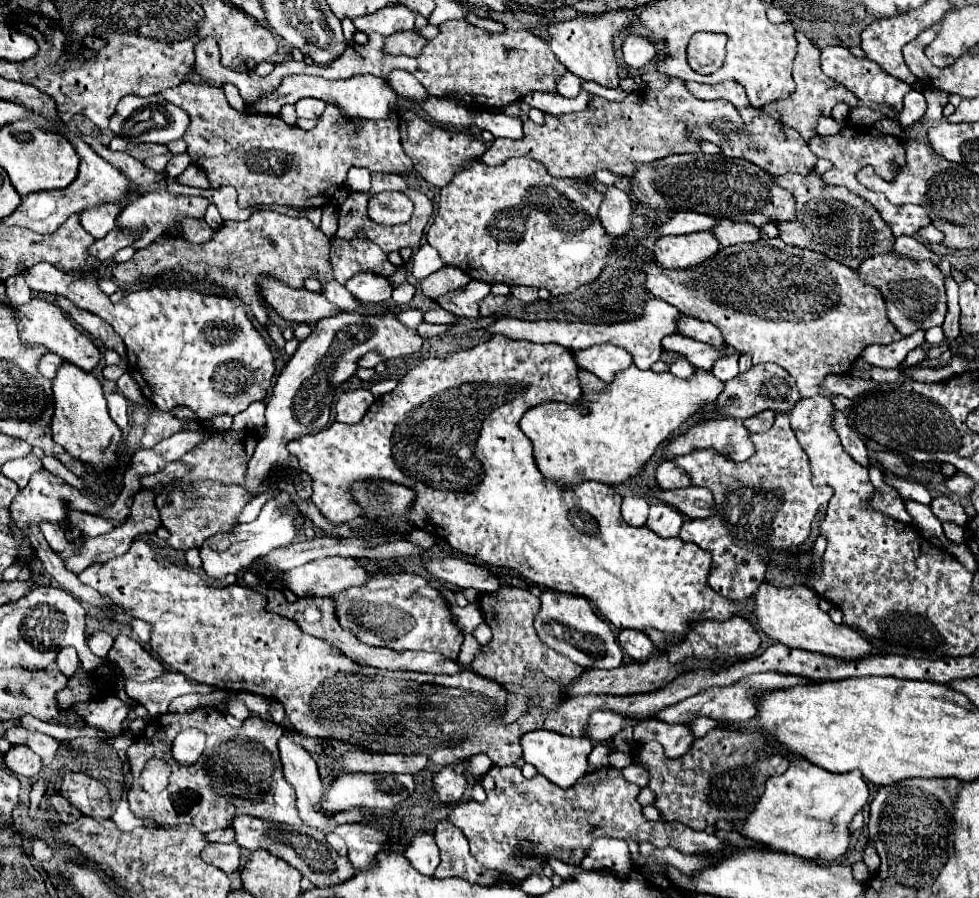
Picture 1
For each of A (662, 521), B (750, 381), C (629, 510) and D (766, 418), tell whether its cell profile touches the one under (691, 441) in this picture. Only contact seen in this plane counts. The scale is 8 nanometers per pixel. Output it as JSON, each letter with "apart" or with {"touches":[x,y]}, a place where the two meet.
{"A":"apart","B":{"touches":[731,417]},"C":"apart","D":{"touches":[745,427]}}

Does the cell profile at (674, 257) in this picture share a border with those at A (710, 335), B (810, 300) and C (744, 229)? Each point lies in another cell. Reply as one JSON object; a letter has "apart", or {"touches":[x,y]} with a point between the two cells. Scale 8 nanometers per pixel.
{"A":"apart","B":{"touches":[687,269]},"C":{"touches":[717,238]}}

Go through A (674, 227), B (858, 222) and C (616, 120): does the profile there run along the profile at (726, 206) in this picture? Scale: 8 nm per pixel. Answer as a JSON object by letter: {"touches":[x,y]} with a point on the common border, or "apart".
{"A":{"touches":[697,212]},"B":{"touches":[791,194]},"C":{"touches":[660,158]}}

